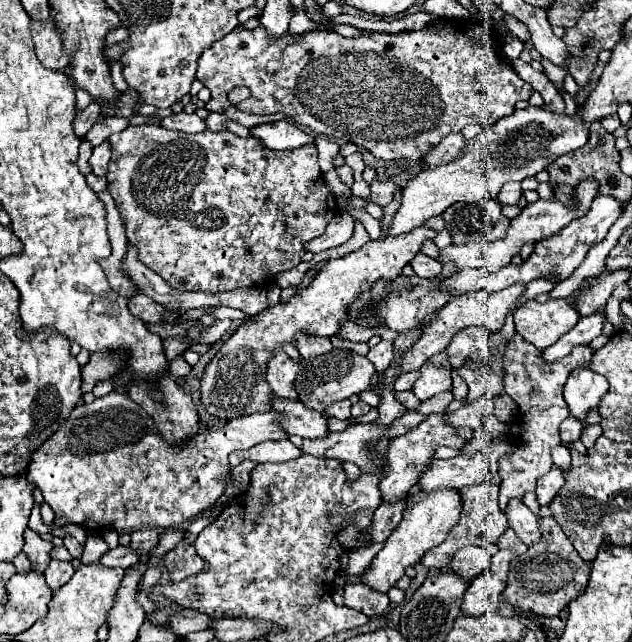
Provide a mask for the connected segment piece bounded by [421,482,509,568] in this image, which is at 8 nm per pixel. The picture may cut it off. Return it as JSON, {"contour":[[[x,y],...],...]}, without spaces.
{"contour":[[[483,482],[477,486],[467,486],[463,490],[459,490],[463,496],[463,510],[461,510],[461,518],[459,522],[451,528],[451,532],[447,534],[445,542],[441,542],[439,546],[431,548],[425,556],[423,556],[423,564],[427,568],[447,568],[451,564],[451,558],[455,556],[455,552],[463,546],[489,546],[489,544],[497,544],[499,536],[509,528],[507,526],[507,518],[505,514],[499,510],[499,486],[491,484],[491,482]]]}

